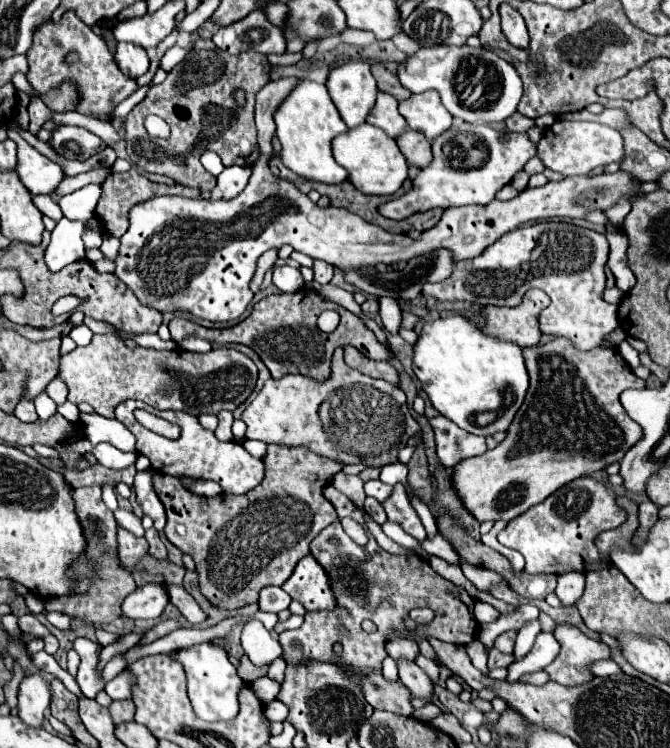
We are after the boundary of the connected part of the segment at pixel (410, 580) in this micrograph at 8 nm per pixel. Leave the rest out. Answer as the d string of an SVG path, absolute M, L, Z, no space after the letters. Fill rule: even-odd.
M340 522L330 524L320 532L310 546L312 556L324 566L332 580L332 590L336 594L336 608L332 612L306 612L304 624L298 630L286 630L278 636L280 646L284 650L284 660L290 666L298 666L300 662L316 660L316 662L332 662L340 666L350 666L354 670L382 670L382 662L388 656L386 642L390 634L398 632L416 640L416 636L428 640L430 636L466 646L474 640L478 622L472 614L474 600L460 586L454 586L450 580L444 580L436 574L430 564L418 556L394 556L386 550L380 550L376 540L370 536L366 546L358 546L350 540L350 536L342 530ZM336 536L340 546L336 550L328 544L328 538ZM412 608L430 608L434 612L434 620L430 624L416 624L416 630L408 630L404 618ZM362 620L372 620L376 624L376 632L368 634L362 630ZM344 624L348 628L350 638L338 636L338 626ZM292 640L302 642L302 650L294 650L290 646ZM334 642L342 642L342 654L334 652Z

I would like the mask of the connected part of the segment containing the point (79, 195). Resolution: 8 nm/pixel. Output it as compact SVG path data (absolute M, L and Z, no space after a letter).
M89 184L71 194L62 196L58 204L62 208L64 217L81 221L86 217L94 216L101 194L100 184Z

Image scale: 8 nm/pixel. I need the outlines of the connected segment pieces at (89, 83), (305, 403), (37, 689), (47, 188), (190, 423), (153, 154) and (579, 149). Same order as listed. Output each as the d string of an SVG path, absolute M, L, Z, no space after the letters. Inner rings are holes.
M73 11L65 13L67 20L59 22L46 22L36 34L34 34L34 44L28 50L28 62L30 62L30 70L26 74L28 82L32 82L36 86L36 90L40 94L48 94L50 90L58 88L64 82L70 82L78 88L78 102L76 102L76 112L84 114L84 116L92 116L98 120L108 122L110 114L114 112L114 108L120 104L120 98L116 96L120 90L124 90L124 100L128 96L132 96L138 90L138 84L130 78L126 78L120 68L114 62L114 56L110 54L104 38L96 36L92 32L90 26L86 26L84 22L80 22L80 18L76 18ZM76 50L80 54L80 62L76 64L66 64L64 56L66 52Z
M342 348L334 350L330 378L324 382L316 382L304 374L288 374L280 380L268 380L258 394L258 398L244 410L242 420L246 422L246 438L262 440L266 444L280 446L302 446L320 456L338 460L342 464L364 464L368 468L382 468L386 464L398 462L398 452L406 446L406 442L420 432L418 422L408 410L406 396L398 386L390 382L376 380L370 376L352 370L342 360Z
M26 676L18 690L18 718L32 728L42 728L44 710L50 704L50 688L42 676Z
M8 130L8 136L16 142L18 146L18 166L16 172L22 180L22 184L32 192L32 194L52 194L58 184L64 178L62 168L42 156L36 148L32 148L18 132Z
M128 400L122 402L120 406L116 406L114 410L116 420L120 420L134 436L136 436L136 450L138 454L148 456L150 466L156 472L162 474L170 474L170 476L190 476L190 478L206 478L206 480L214 480L222 486L222 490L226 494L248 494L250 490L254 490L258 486L258 482L264 478L264 462L254 458L252 454L248 454L242 444L238 442L220 442L214 432L208 432L200 426L198 418L186 412L176 412L176 410L156 410L140 400ZM136 408L144 408L168 422L174 422L180 426L180 438L170 440L166 436L154 434L150 430L146 430L136 418L134 418L134 410Z
M200 38L196 48L176 68L184 68L184 76L180 80L174 80L172 72L168 72L166 80L152 86L146 98L126 116L126 150L130 160L144 172L164 174L178 184L212 192L216 188L216 178L200 164L202 152L214 150L220 154L224 166L252 166L256 158L260 158L258 132L254 124L254 96L270 80L272 66L264 54L246 52L240 56L230 56L216 48L212 40ZM234 88L244 88L248 94L244 108L232 100ZM148 114L158 114L170 124L168 140L154 140L146 132L144 120ZM248 118L252 118L252 124L246 124Z
M558 120L548 130L544 130L536 150L546 168L556 170L562 176L574 176L574 174L588 174L598 166L606 166L624 158L624 140L620 132L596 122Z

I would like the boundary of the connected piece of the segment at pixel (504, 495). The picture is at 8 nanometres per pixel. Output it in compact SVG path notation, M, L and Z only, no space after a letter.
M554 338L544 346L524 348L524 360L530 374L530 388L524 404L516 412L506 438L480 456L466 458L454 466L454 486L464 506L480 520L512 520L530 506L540 504L564 484L604 470L642 438L640 424L634 422L620 404L620 392L626 388L644 388L646 380L632 374L630 366L620 358L616 346L602 344L592 350L576 350L568 338Z

